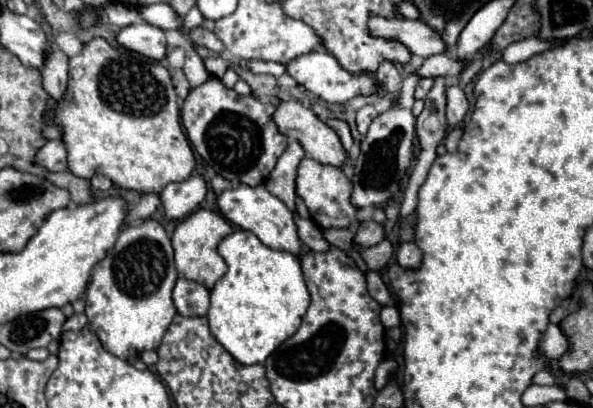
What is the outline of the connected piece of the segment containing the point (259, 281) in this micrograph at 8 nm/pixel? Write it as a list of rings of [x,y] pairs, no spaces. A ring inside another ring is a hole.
[[[236,228],[218,244],[218,254],[224,258],[228,272],[210,290],[210,332],[240,364],[262,364],[298,330],[310,304],[300,260],[290,252],[264,246],[242,228]]]

